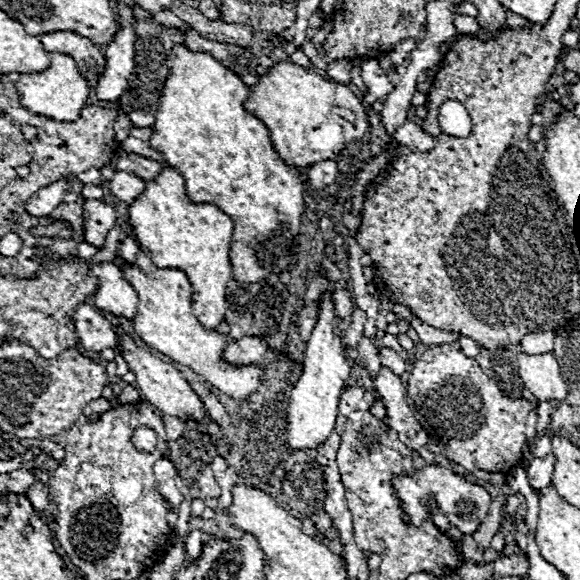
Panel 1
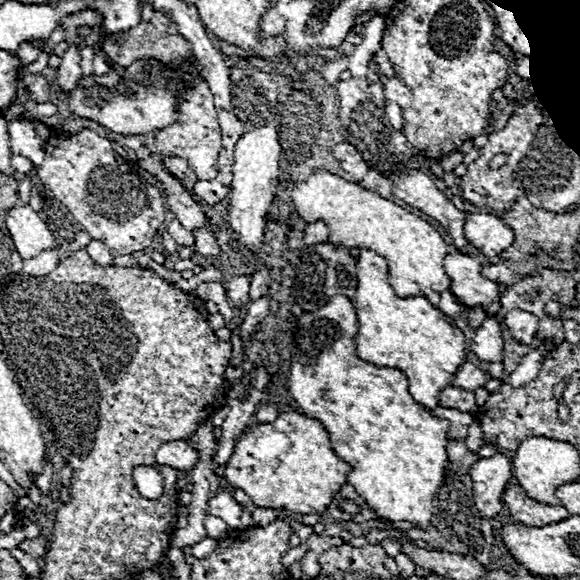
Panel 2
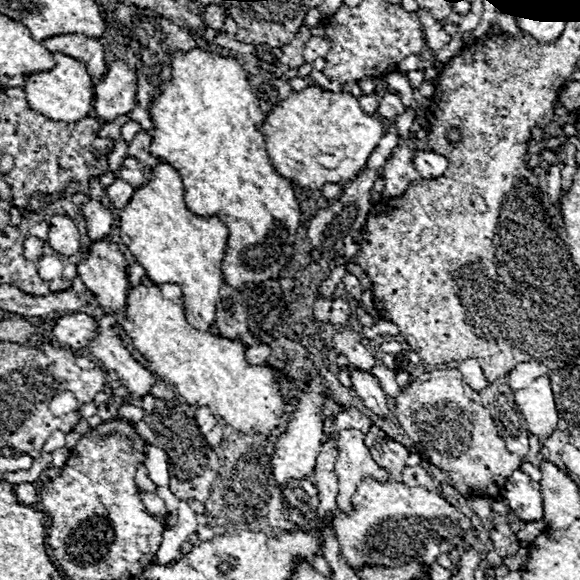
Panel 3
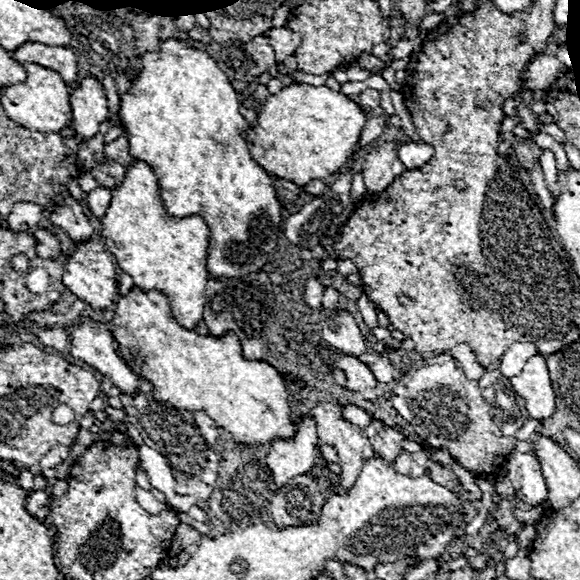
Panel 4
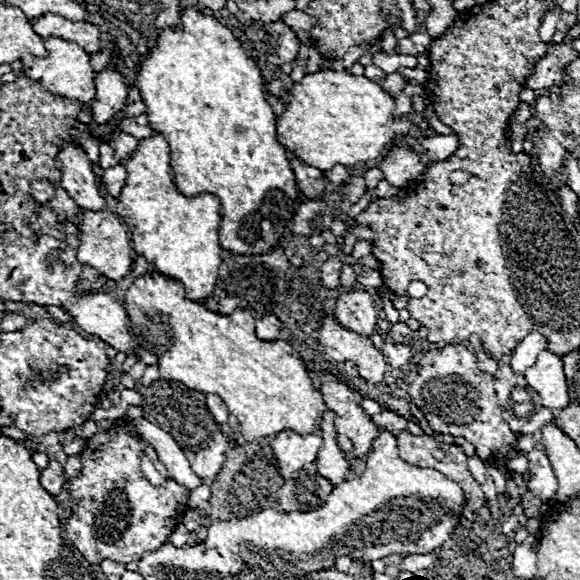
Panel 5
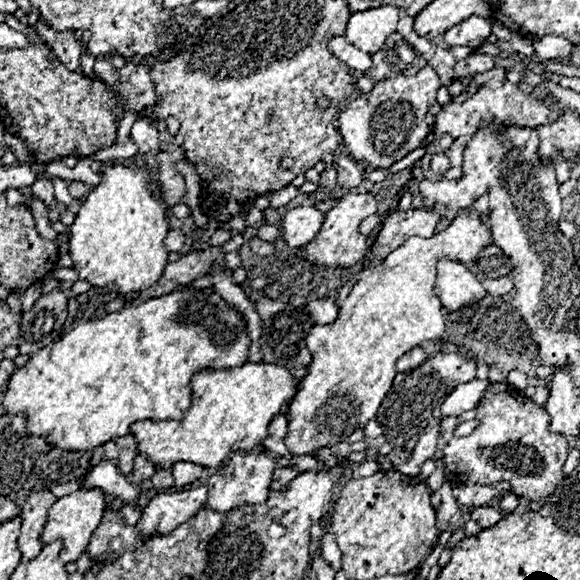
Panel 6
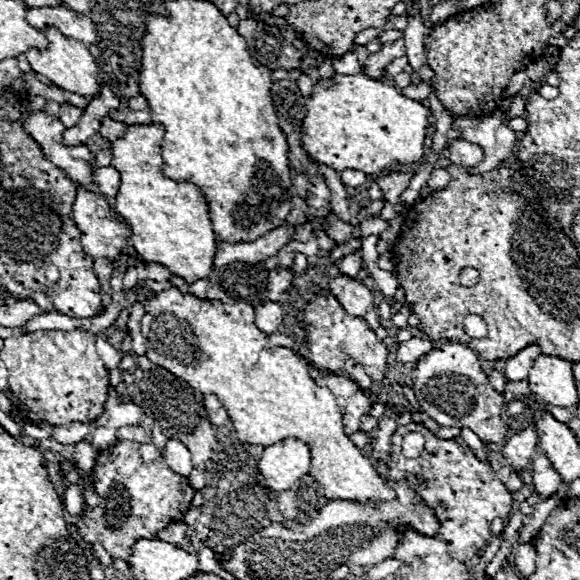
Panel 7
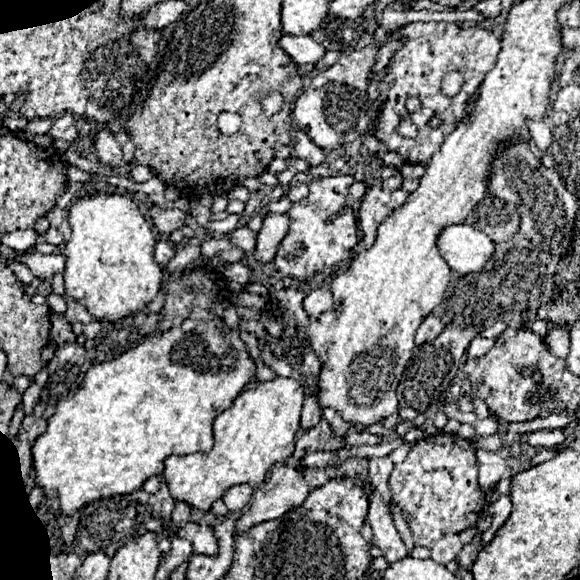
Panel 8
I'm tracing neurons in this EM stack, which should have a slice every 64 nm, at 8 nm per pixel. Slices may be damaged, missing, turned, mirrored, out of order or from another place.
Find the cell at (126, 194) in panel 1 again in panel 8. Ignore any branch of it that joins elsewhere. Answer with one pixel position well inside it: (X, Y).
(235, 498)

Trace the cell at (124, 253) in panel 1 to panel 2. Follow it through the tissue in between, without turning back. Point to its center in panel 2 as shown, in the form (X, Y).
(448, 303)

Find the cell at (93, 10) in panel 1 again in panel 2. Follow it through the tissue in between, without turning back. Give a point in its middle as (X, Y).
(570, 549)

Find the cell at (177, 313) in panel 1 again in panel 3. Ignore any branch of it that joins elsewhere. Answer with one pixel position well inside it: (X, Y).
(211, 372)

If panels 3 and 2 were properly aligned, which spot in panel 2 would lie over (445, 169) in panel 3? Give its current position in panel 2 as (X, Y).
(155, 452)

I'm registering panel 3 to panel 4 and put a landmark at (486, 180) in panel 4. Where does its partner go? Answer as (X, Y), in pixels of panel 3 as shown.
(505, 197)

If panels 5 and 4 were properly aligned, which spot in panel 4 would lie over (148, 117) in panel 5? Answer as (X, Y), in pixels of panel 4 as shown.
(128, 137)

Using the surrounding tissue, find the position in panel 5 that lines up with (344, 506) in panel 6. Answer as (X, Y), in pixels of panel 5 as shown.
(72, 337)

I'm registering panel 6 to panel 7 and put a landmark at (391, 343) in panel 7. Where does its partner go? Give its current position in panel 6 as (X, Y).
(340, 187)

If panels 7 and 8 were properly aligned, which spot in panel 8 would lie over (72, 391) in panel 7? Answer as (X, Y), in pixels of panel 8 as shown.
(448, 471)

